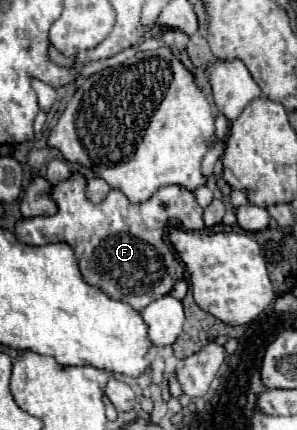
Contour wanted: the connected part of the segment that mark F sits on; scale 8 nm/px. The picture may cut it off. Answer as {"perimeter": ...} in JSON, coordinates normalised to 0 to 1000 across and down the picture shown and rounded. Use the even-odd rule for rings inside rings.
{"perimeter":[[[246,402],[232,416],[178,430],[172,463],[192,477],[192,495],[178,505],[111,505],[57,519],[57,551],[91,570],[145,570],[219,560],[246,574],[253,598],[266,607],[273,640],[293,658],[340,667],[360,686],[562,686],[589,653],[616,644],[623,621],[596,602],[582,574],[556,565],[556,542],[569,523],[603,523],[630,537],[677,537],[684,523],[684,486],[670,481],[657,453],[603,430],[542,435],[508,463],[481,472],[441,472],[407,444],[374,440],[340,472],[306,472],[293,463],[293,412],[273,402]]]}

